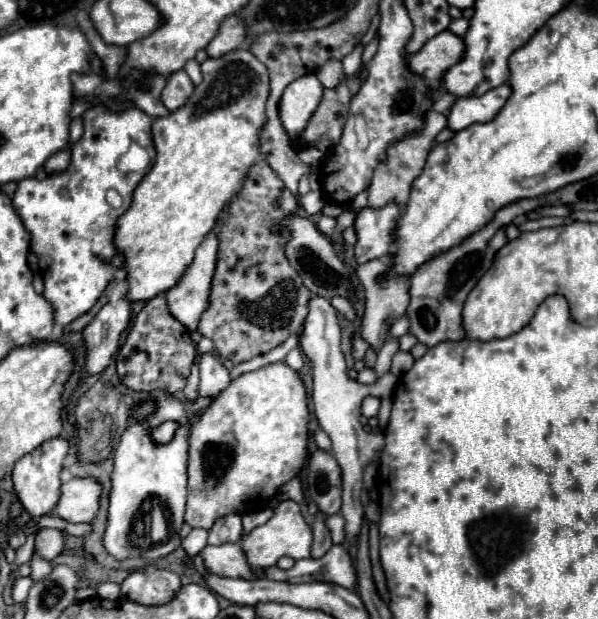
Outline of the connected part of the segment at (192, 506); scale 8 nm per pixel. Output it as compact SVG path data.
M273 363L233 379L225 391L217 395L211 407L201 415L199 423L189 433L189 461L187 461L187 509L185 523L191 527L209 529L219 517L229 513L261 508L264 502L274 499L277 489L293 479L307 457L307 393L305 385L293 369L285 363Z

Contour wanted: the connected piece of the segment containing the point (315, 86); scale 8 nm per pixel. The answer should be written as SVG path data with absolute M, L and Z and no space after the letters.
M309 73L299 77L297 81L293 81L283 97L281 97L281 105L279 105L279 119L283 123L283 129L293 145L293 149L297 149L297 133L301 133L301 129L305 129L305 125L309 123L309 117L313 115L313 109L317 109L319 101L323 97L323 85L319 83L319 79Z

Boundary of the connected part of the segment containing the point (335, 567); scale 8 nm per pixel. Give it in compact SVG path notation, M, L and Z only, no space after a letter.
M333 545L321 559L301 559L289 571L269 567L265 569L265 577L271 581L287 581L287 583L325 581L341 585L345 589L351 589L355 585L355 569L349 551L343 545Z

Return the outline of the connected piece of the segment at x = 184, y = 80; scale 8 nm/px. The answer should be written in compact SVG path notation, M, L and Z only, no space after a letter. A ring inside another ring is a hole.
M181 69L169 75L169 81L165 83L165 93L161 93L161 101L169 111L179 109L193 93L193 83L189 79L189 75Z

